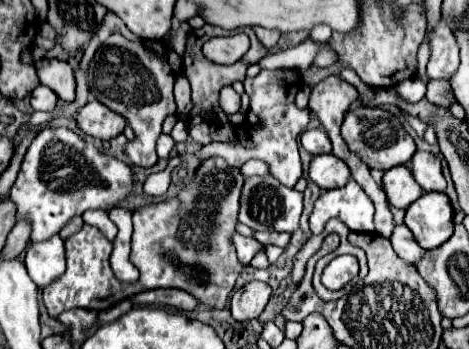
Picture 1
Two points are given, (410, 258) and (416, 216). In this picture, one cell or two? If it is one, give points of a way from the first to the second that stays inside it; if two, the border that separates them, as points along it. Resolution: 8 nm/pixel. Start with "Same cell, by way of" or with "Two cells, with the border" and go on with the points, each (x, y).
Two cells, with the border (404, 223), (415, 235), (415, 240), (428, 251)

